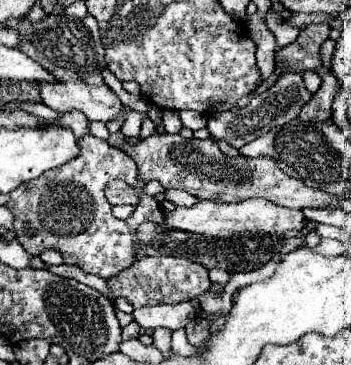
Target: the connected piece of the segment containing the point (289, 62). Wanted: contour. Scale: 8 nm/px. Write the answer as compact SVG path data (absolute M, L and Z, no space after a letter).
M311 24L301 30L295 44L283 48L279 56L285 60L283 72L299 72L305 70L317 70L321 66L321 54L319 46L329 38L329 26L327 24Z

